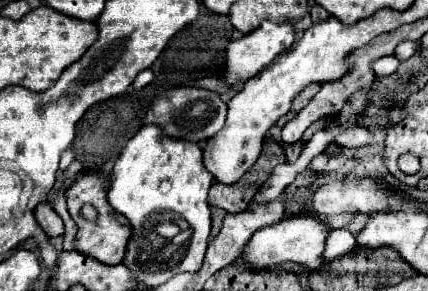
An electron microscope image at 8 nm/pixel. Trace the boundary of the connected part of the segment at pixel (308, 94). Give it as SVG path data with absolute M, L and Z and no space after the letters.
M309 84L309 86L307 86L307 88L305 88L305 90L303 90L295 100L293 100L291 110L289 110L283 118L279 118L279 120L277 120L277 126L279 126L279 128L283 128L291 118L295 118L295 116L297 116L297 112L301 112L301 110L307 106L307 102L309 102L317 92L319 92L319 88L321 88L321 84Z

